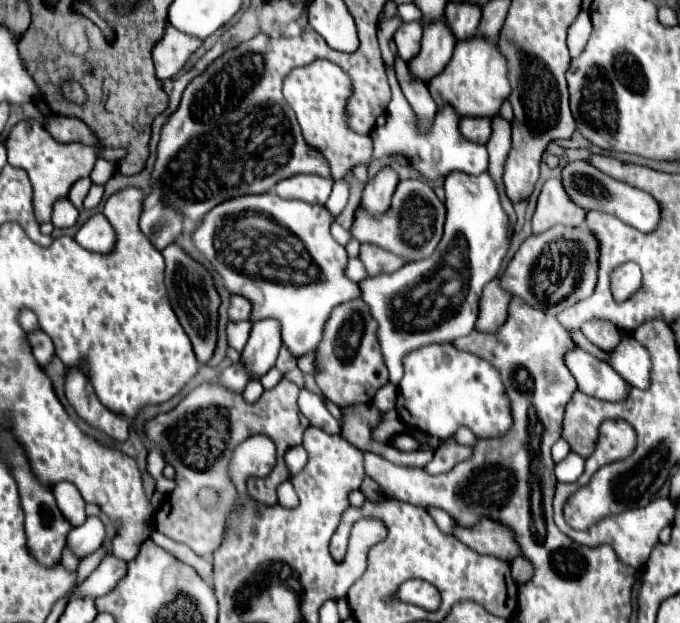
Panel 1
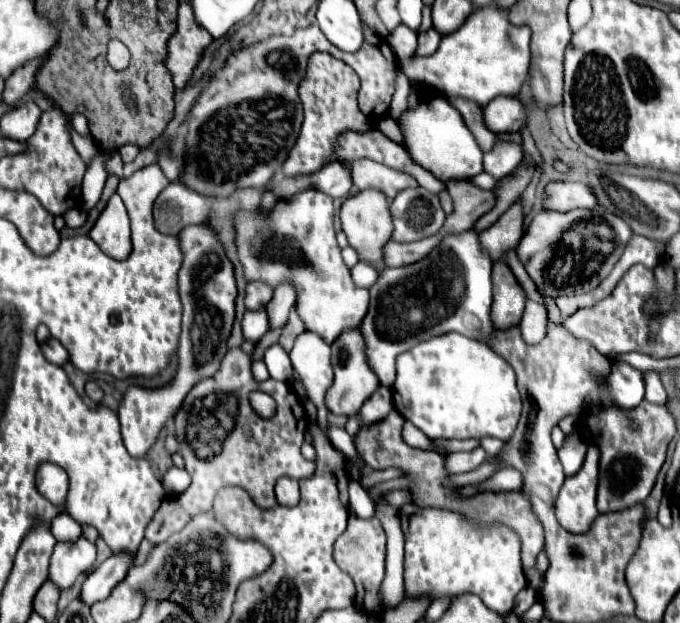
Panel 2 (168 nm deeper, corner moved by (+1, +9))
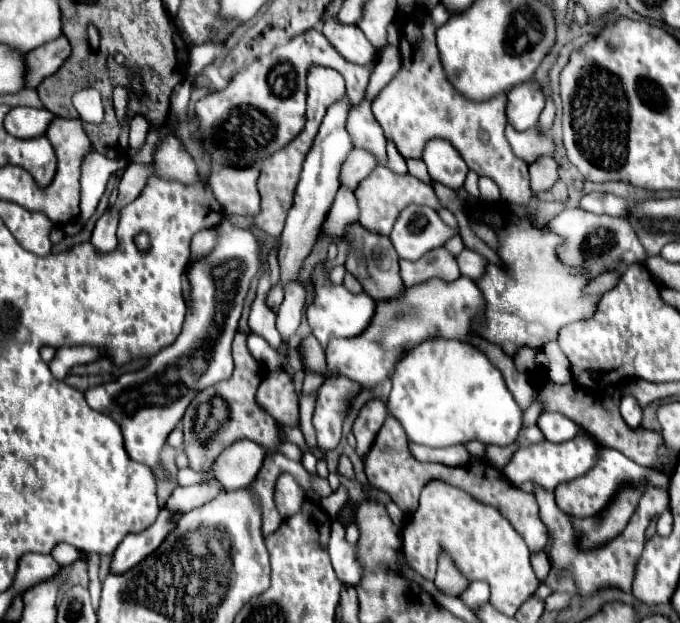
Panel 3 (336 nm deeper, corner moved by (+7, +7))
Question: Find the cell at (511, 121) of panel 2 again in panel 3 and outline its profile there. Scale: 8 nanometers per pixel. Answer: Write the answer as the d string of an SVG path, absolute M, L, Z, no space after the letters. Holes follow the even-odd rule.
M520 83L506 93L506 123L516 131L536 127L544 109L544 93L536 83Z

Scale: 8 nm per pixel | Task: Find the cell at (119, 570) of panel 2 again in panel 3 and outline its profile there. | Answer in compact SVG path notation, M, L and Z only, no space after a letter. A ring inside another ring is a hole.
M162 509L156 523L152 523L152 527L148 527L148 531L124 537L124 541L116 547L116 551L112 555L110 573L120 575L120 573L130 571L132 567L136 567L142 559L146 559L152 551L156 551L156 547L164 541L164 535L168 535L168 531L172 531L172 529L174 529L172 513Z

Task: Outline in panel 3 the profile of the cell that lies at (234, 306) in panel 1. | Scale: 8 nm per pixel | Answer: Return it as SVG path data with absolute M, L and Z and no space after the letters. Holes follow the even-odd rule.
M276 285L276 287L272 287L272 289L268 291L268 307L272 307L274 311L278 311L282 299L284 299L284 291L282 291L282 287Z

